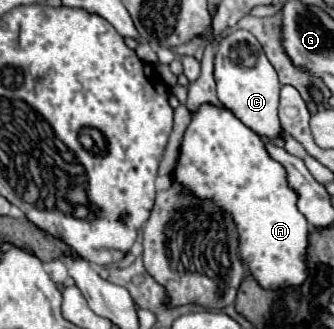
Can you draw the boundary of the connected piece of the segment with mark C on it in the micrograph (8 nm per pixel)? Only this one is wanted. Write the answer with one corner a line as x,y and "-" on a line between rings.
237,30
223,38
217,44
215,54
215,82
217,82
217,98
229,108
245,126
267,140
281,138
281,122
277,116
279,106
279,78
271,62
267,60
261,44
247,30

